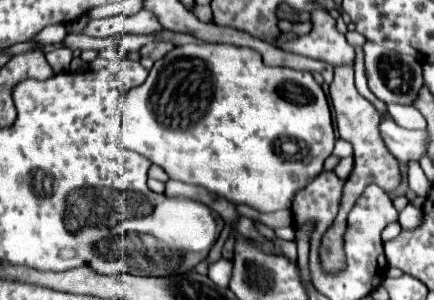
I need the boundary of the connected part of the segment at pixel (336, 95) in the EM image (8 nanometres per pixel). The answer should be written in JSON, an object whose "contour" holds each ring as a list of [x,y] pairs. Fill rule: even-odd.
{"contour":[[[338,66],[336,72],[334,72],[334,80],[330,84],[330,100],[332,100],[332,106],[334,106],[334,112],[336,112],[336,126],[338,126],[338,132],[340,132],[340,138],[348,140],[352,146],[354,146],[354,170],[350,174],[350,178],[346,180],[346,188],[344,188],[344,196],[342,196],[342,204],[338,214],[340,214],[340,220],[346,218],[356,200],[358,194],[370,186],[370,184],[376,184],[380,186],[386,194],[394,196],[394,192],[398,190],[400,182],[402,182],[402,172],[400,172],[400,162],[388,152],[382,136],[380,136],[380,122],[382,118],[392,118],[390,114],[380,114],[364,96],[358,94],[356,86],[354,86],[354,72],[350,66],[342,68]]]}

